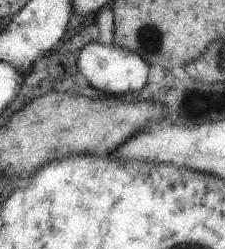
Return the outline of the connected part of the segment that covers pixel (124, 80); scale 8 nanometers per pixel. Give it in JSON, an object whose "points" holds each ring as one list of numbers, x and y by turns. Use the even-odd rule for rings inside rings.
{"points":[[99,42,86,43,78,55,78,71,88,81,88,85,96,87,109,96,125,98,126,93,139,91,146,85,150,65,134,51,118,47,118,45,100,45]]}

